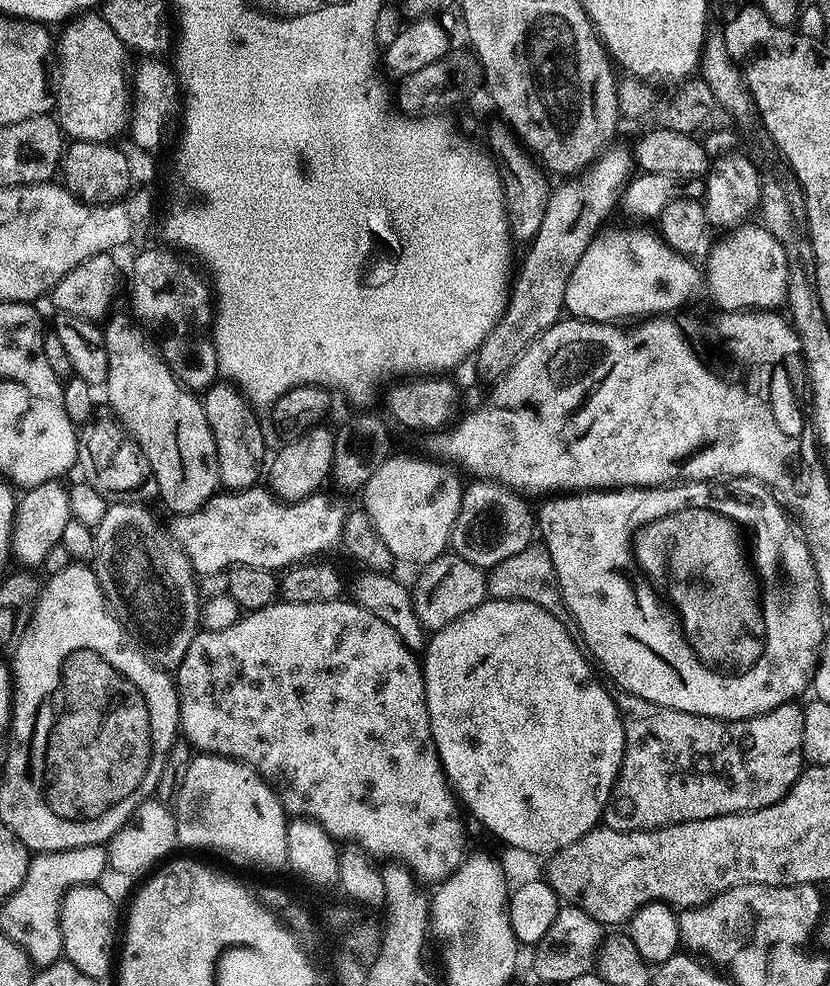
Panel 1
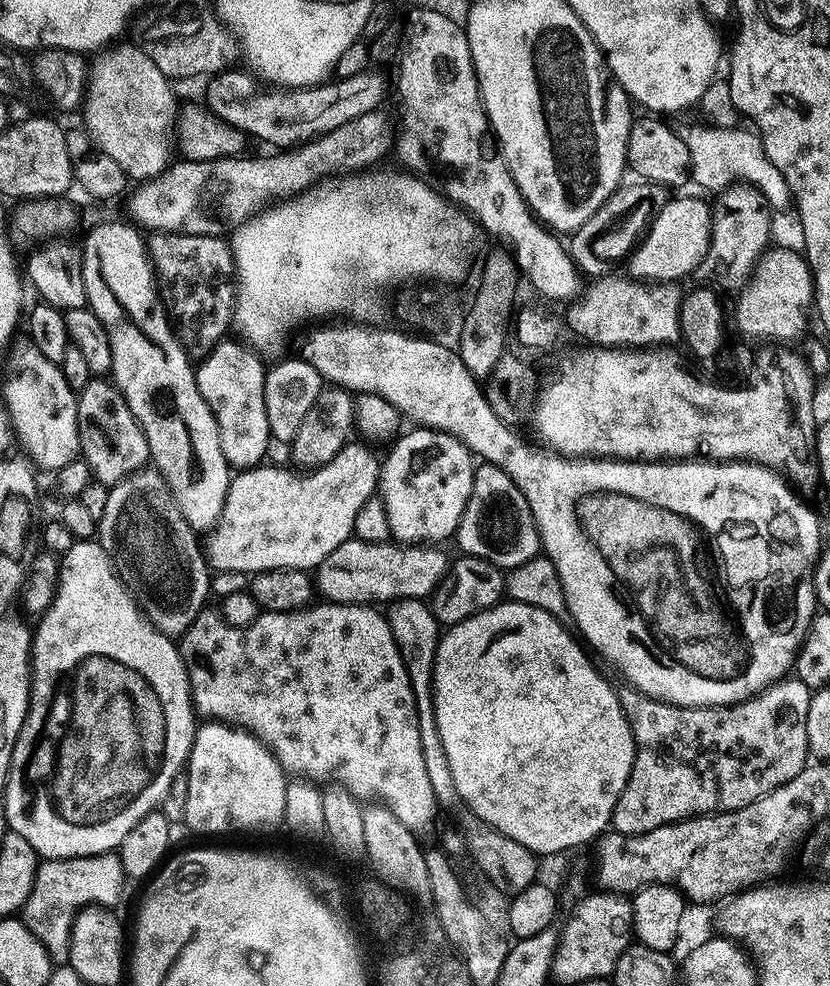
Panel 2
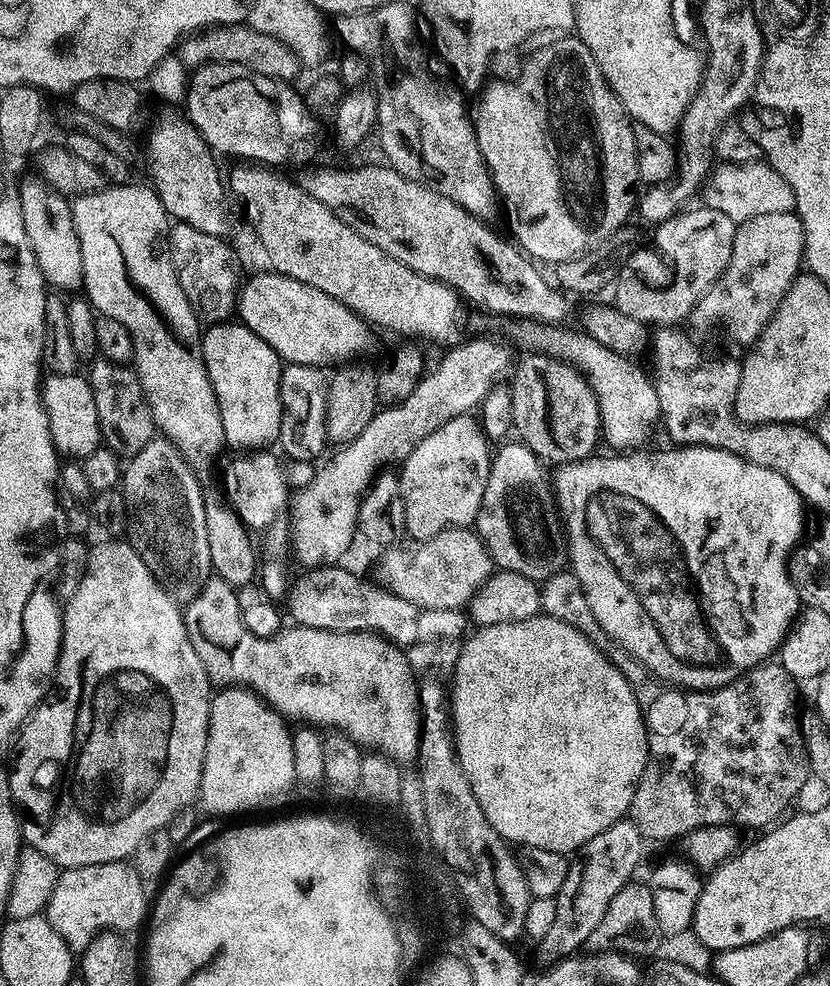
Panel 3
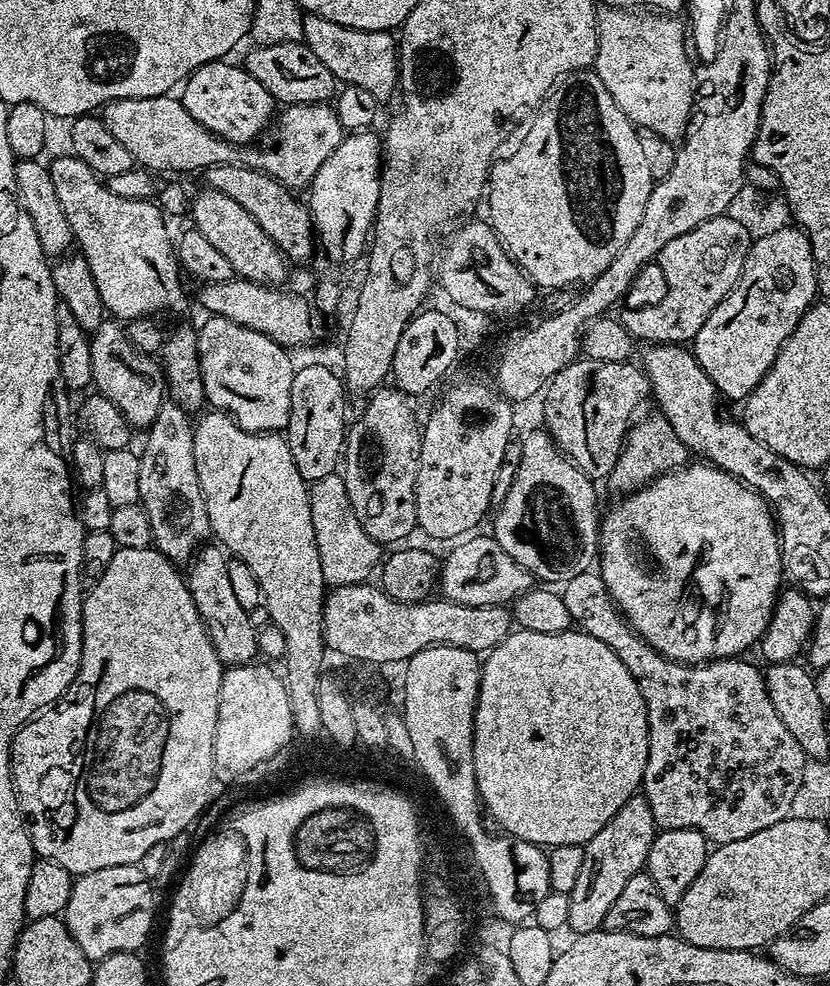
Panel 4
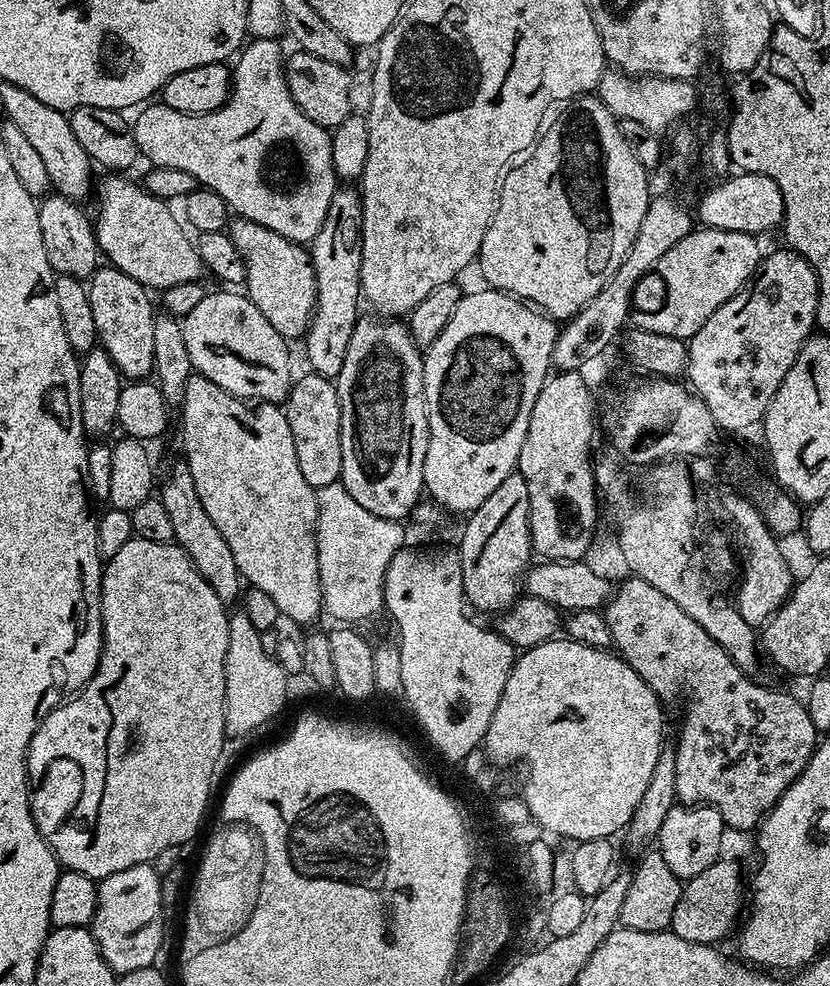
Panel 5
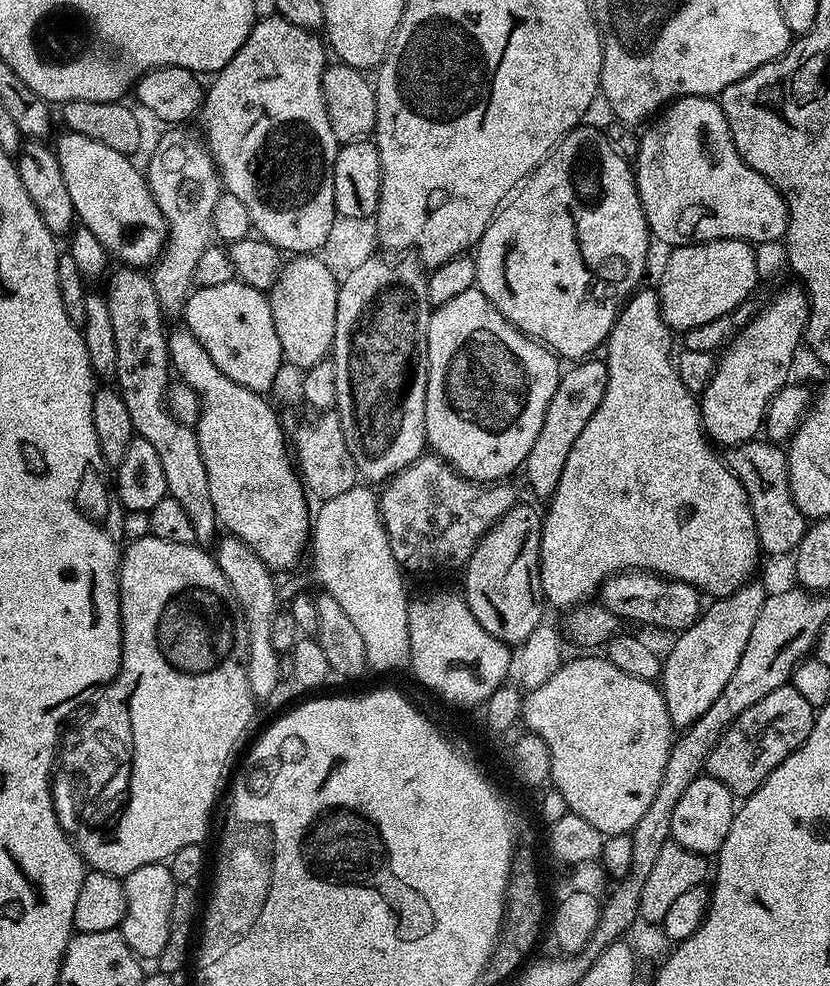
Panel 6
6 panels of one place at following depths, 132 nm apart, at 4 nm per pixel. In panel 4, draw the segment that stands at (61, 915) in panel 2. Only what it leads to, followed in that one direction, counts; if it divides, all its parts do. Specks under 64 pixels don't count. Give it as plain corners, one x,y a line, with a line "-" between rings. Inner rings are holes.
139,863
108,864
105,868
96,868
93,872
84,872
71,881
68,890
68,901
64,906
62,919
70,934
78,942
88,959
95,962
101,955
114,946
117,952
139,953
140,947
148,940
152,932
152,919
156,916
156,900
152,897
153,881
145,874

